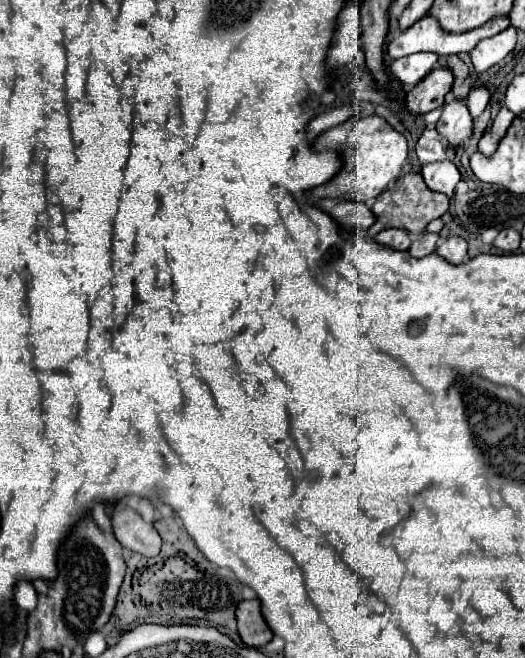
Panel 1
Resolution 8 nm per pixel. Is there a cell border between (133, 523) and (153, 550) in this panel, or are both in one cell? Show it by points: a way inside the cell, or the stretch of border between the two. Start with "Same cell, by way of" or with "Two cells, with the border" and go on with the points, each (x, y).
Same cell, by way of (143, 537)

